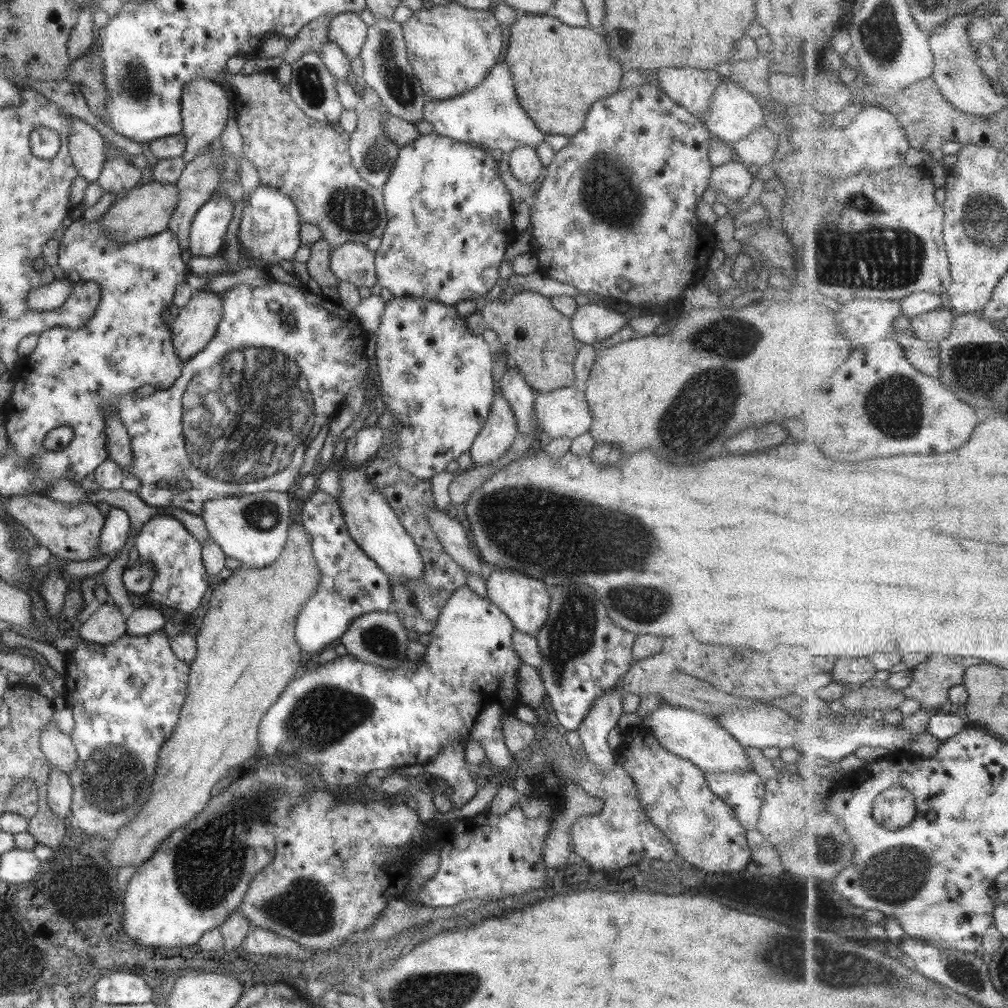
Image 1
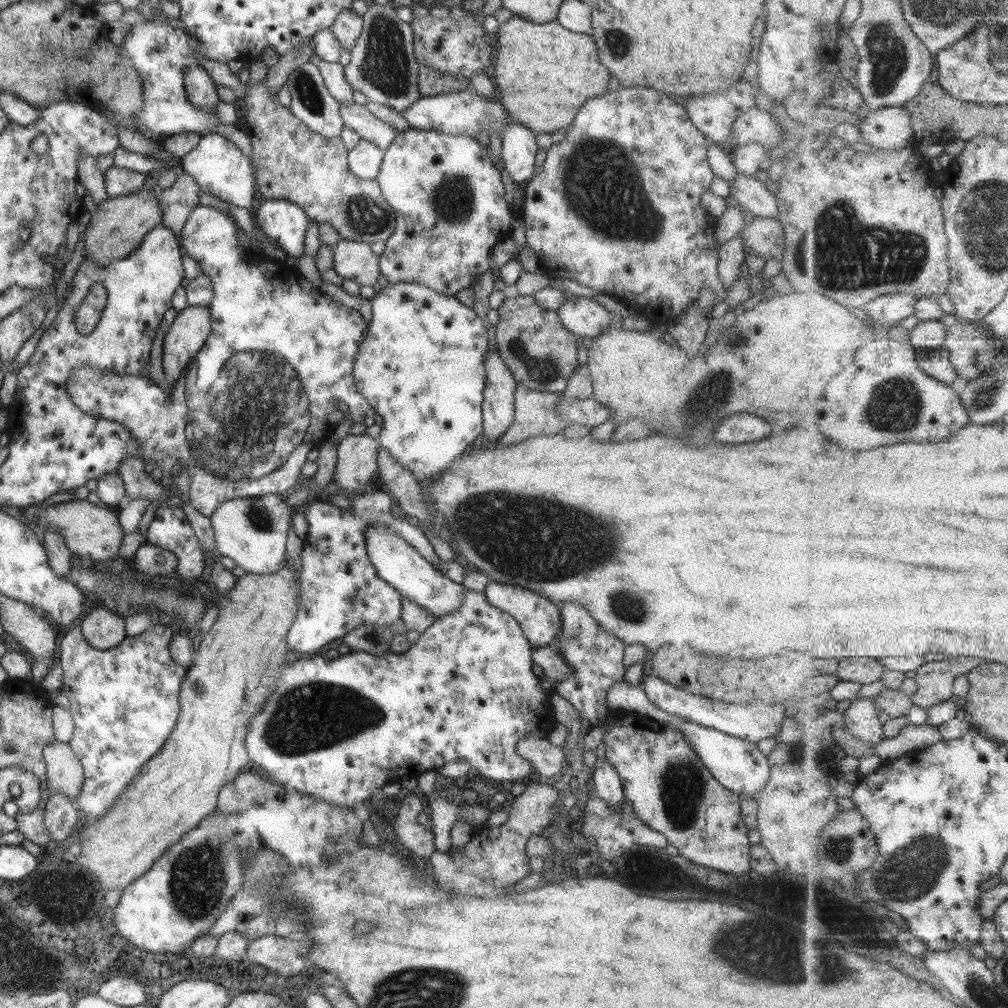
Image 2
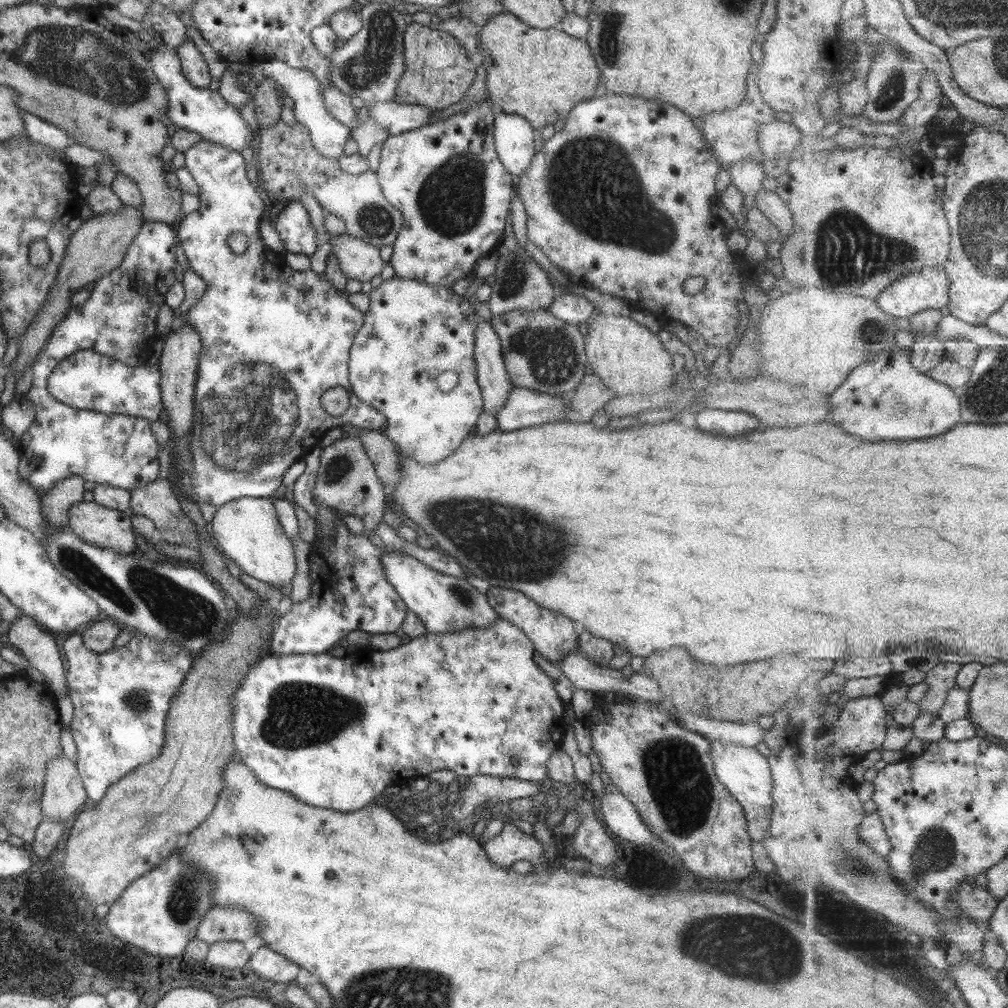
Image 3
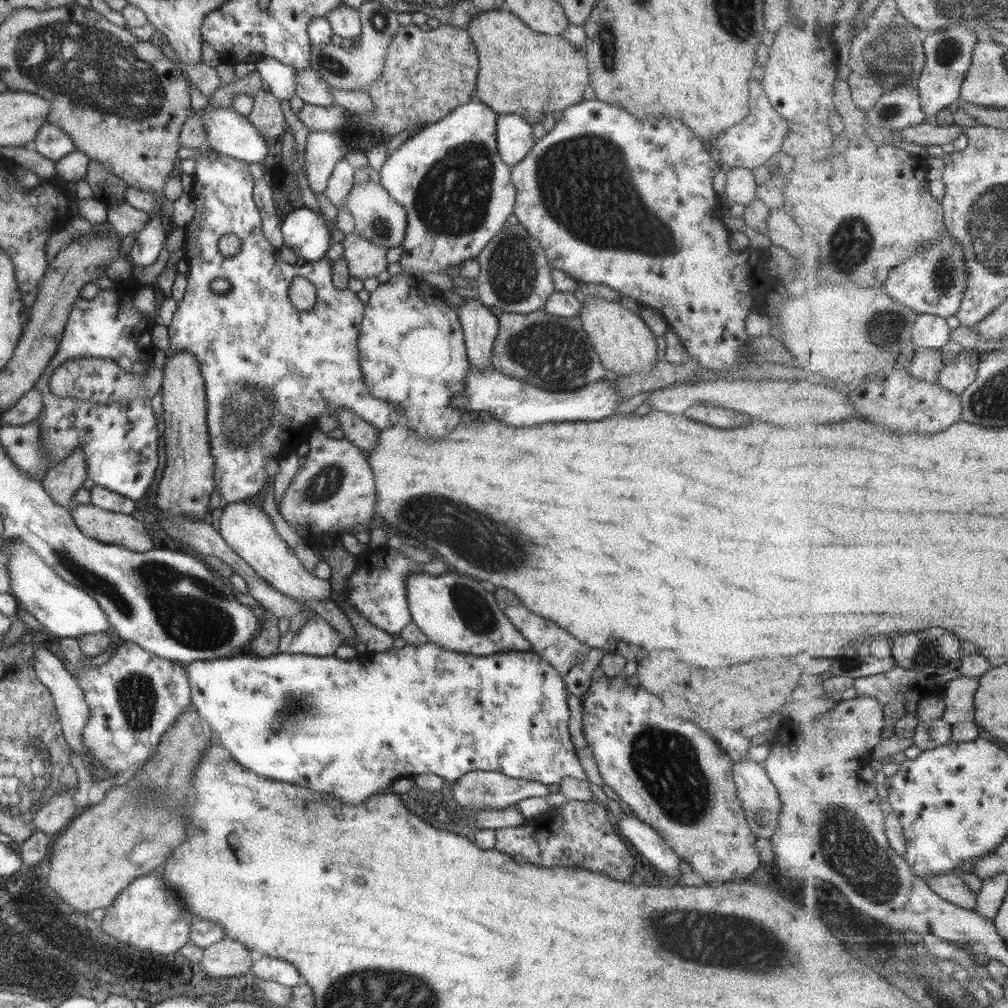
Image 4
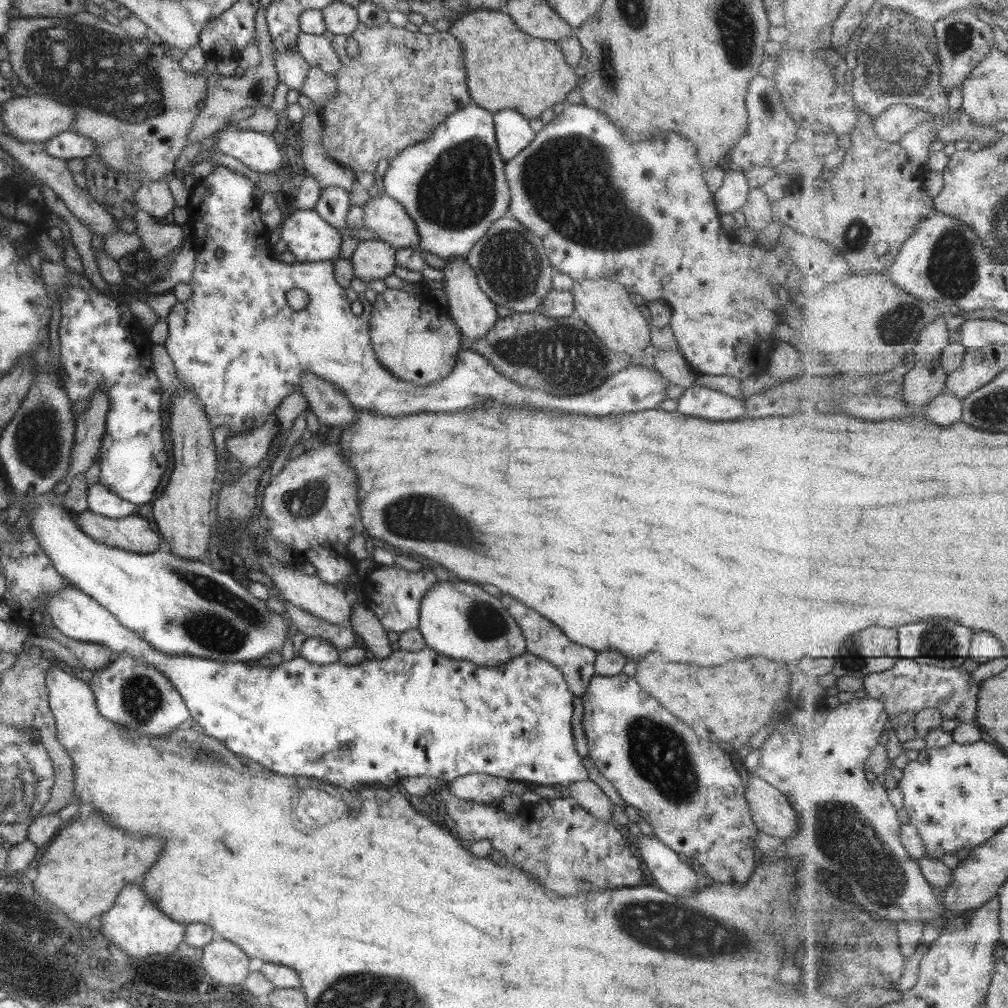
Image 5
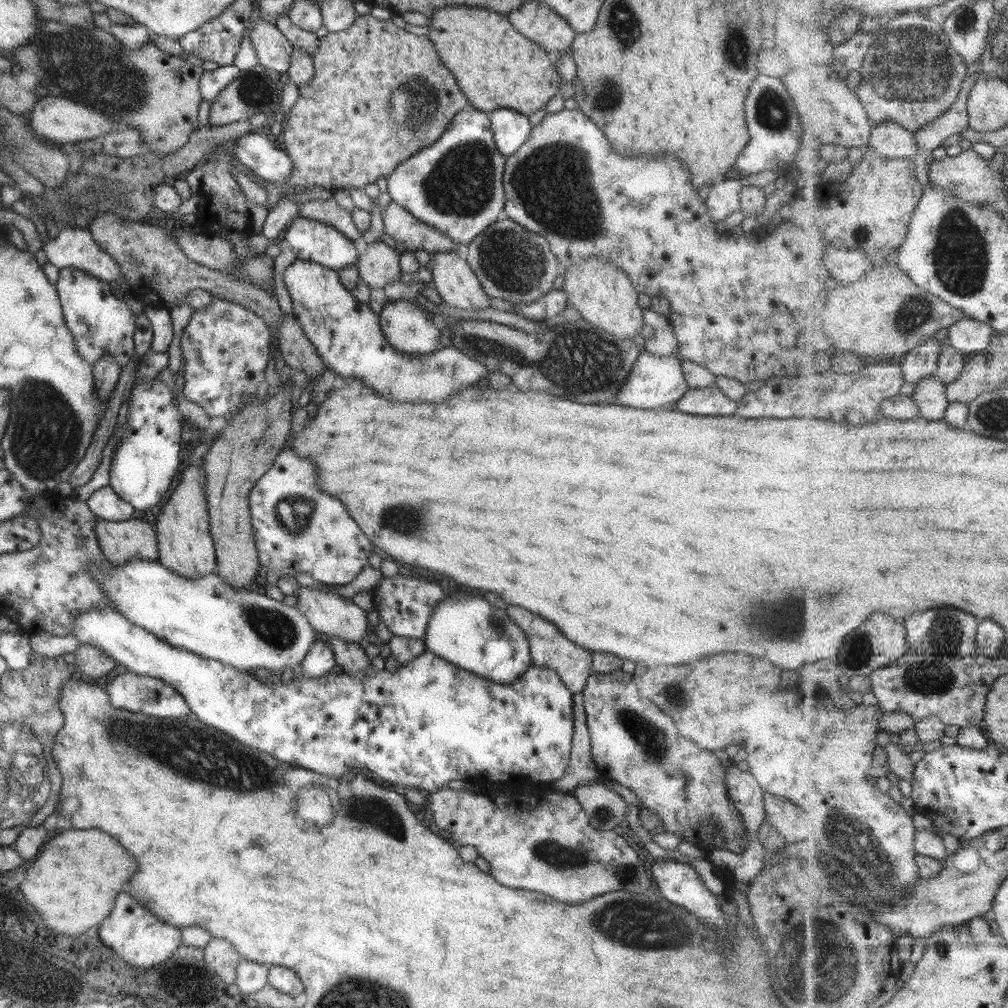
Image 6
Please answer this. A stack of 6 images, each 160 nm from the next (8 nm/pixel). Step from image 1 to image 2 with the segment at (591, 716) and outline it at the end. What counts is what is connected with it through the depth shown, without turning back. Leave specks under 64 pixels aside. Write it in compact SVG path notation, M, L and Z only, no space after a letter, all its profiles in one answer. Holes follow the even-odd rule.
M604 758L595 762L593 774L591 775L595 796L601 798L614 813L618 813L618 809L623 804L624 795L620 780L615 770L609 766L609 762Z

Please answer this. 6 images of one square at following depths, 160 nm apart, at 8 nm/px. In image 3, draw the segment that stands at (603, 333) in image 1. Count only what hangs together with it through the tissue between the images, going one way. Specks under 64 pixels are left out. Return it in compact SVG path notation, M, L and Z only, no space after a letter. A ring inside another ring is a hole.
M564 292L553 299L547 311L563 323L578 326L579 323L587 323L587 320L591 318L593 307L588 296Z

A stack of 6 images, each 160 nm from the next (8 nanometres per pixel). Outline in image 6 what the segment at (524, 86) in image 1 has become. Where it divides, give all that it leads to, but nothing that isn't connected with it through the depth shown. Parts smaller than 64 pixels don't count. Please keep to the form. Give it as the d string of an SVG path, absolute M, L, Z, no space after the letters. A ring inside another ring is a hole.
M455 5L455 6L447 6L443 8L437 9L430 18L430 23L427 26L429 27L428 37L431 39L431 44L433 44L433 48L435 48L435 52L440 56L442 63L448 68L448 71L453 74L457 84L459 84L459 88L461 88L461 92L467 96L467 100L473 104L473 108L480 110L481 112L488 113L497 108L509 108L519 114L525 115L526 117L532 117L533 112L537 112L537 110L541 110L544 108L545 104L557 94L557 91L560 87L563 87L561 83L561 78L557 69L554 67L554 57L545 52L543 48L539 48L535 42L529 40L526 36L519 34L508 21L508 18L505 14L499 14L493 12L489 9L483 9L479 7L473 6L465 6L465 5Z

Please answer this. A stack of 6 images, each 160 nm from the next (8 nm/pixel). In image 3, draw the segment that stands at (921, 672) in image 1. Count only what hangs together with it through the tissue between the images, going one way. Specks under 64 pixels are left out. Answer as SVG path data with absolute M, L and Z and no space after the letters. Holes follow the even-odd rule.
M942 661L926 672L925 681L929 688L919 702L923 712L939 714L947 702L949 691L957 685L958 674L963 665L964 663Z

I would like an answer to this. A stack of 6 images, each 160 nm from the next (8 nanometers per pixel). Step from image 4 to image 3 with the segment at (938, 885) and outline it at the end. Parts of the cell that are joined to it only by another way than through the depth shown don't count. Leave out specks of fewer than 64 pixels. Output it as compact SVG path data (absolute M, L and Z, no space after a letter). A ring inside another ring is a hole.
M966 882L956 890L952 898L965 915L979 922L988 922L998 907L999 900L989 889Z

